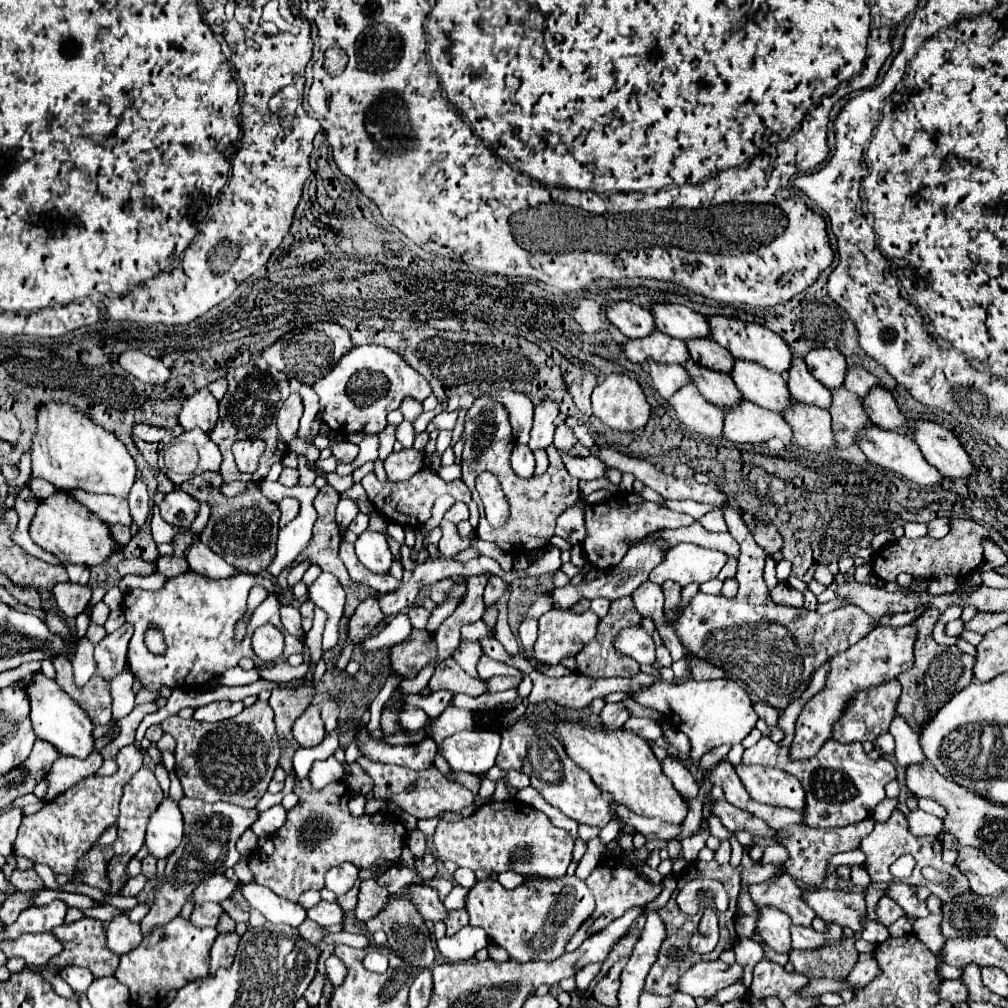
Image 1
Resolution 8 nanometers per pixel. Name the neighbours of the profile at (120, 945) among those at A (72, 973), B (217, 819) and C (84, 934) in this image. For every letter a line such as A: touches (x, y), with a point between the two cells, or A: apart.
A: apart
B: touches (141, 930)
C: touches (106, 943)

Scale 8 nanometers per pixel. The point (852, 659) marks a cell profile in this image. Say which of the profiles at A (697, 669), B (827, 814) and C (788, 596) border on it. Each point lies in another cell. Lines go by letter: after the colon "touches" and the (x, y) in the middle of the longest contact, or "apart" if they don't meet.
A: apart
B: touches (810, 757)
C: apart

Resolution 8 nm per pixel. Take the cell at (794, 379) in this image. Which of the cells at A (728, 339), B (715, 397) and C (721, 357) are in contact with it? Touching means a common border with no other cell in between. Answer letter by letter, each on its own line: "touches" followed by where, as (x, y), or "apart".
A: touches (792, 366)
B: apart
C: apart

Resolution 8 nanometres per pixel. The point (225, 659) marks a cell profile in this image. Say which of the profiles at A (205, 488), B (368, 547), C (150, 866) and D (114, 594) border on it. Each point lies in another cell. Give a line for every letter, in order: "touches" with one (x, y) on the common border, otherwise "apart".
A: touches (249, 573)
B: apart
C: apart
D: touches (122, 602)

